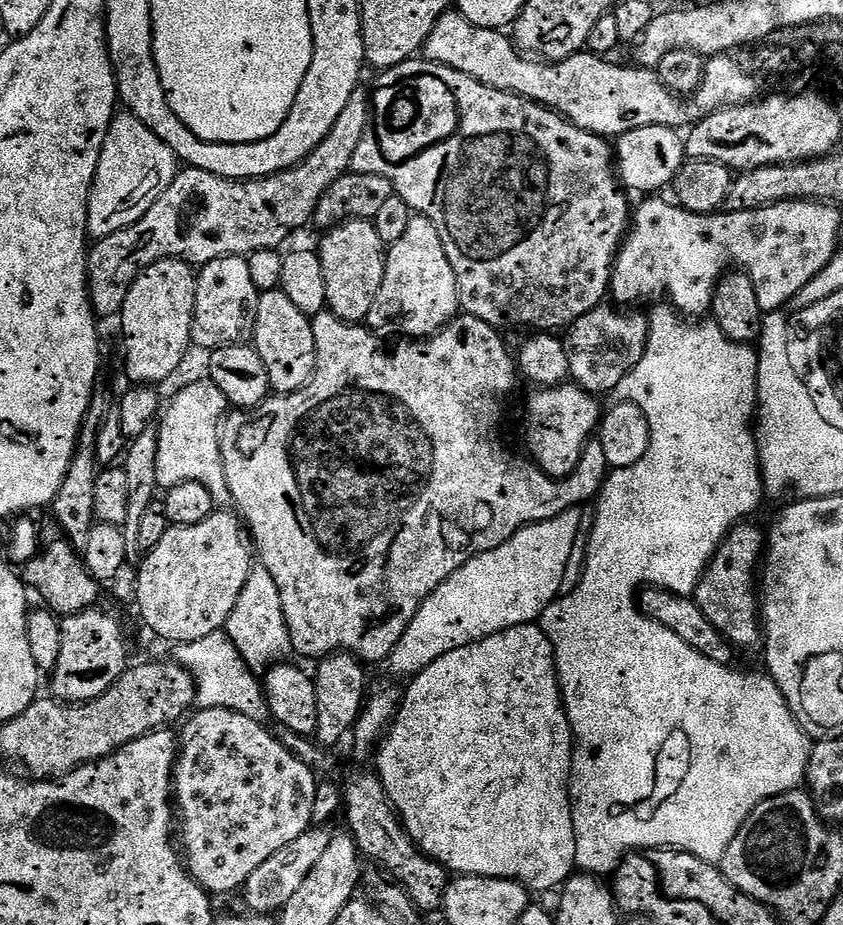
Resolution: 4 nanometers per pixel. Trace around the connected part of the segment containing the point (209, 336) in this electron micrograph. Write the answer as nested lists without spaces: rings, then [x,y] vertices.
[[[227,256],[203,265],[196,277],[192,344],[204,348],[203,350],[244,344],[256,329],[260,294],[250,278],[247,259],[240,256]]]

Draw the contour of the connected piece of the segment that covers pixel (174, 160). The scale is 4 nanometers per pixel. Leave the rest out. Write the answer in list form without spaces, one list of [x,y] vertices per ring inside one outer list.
[[[117,115],[108,126],[98,170],[92,179],[88,195],[88,234],[92,238],[109,236],[138,222],[162,198],[178,171],[178,157],[172,148],[163,144],[136,116],[123,115]]]

